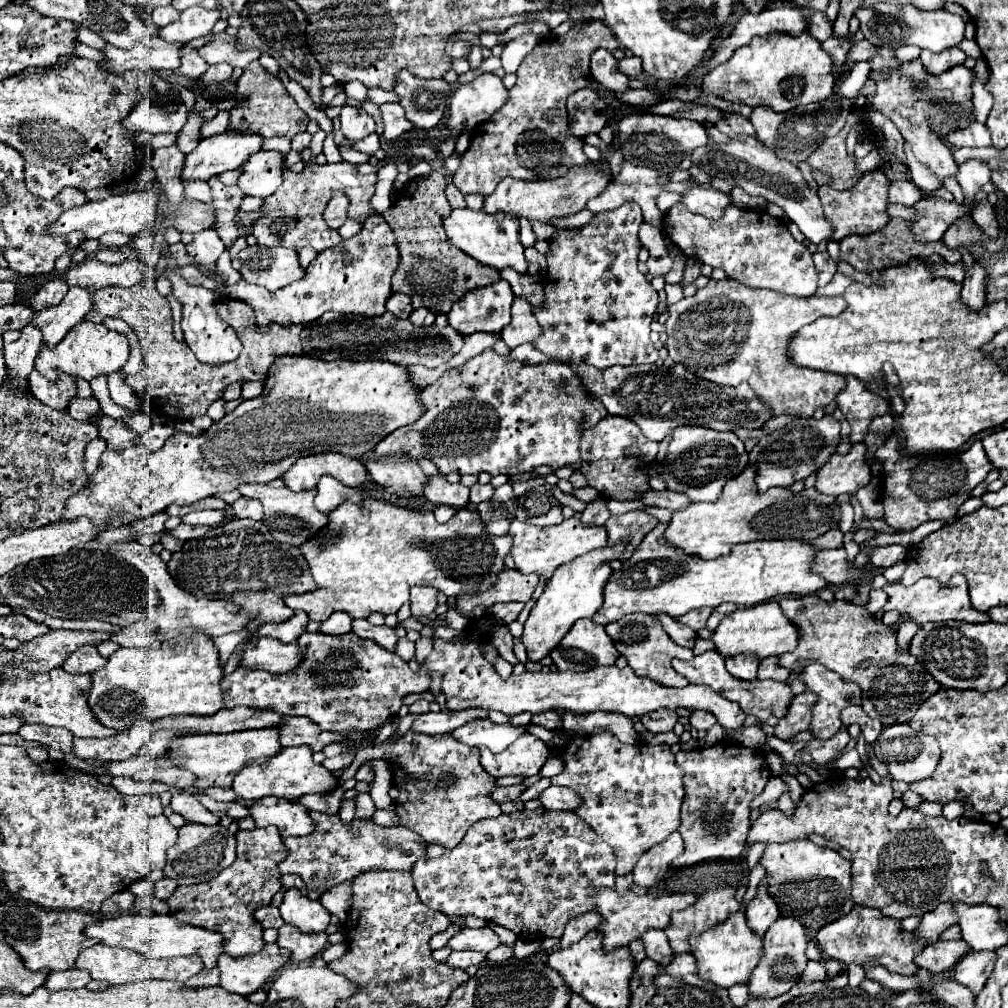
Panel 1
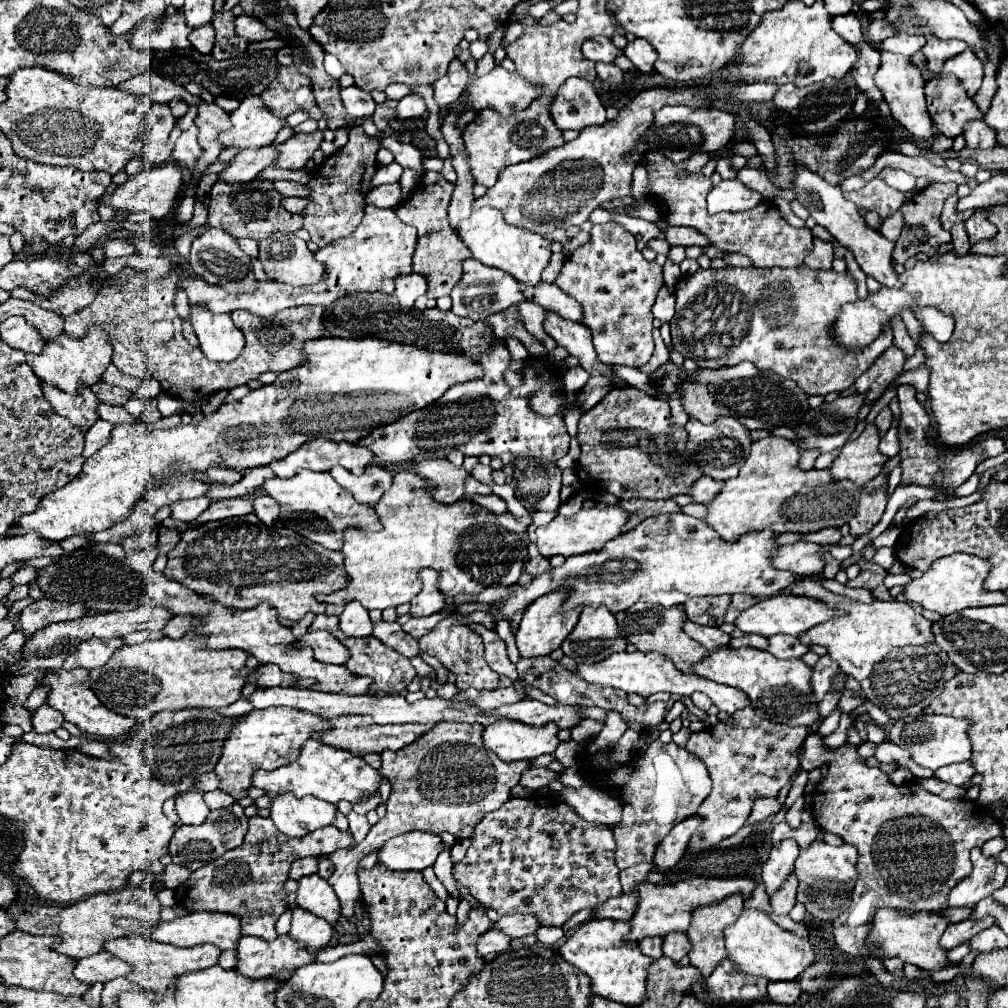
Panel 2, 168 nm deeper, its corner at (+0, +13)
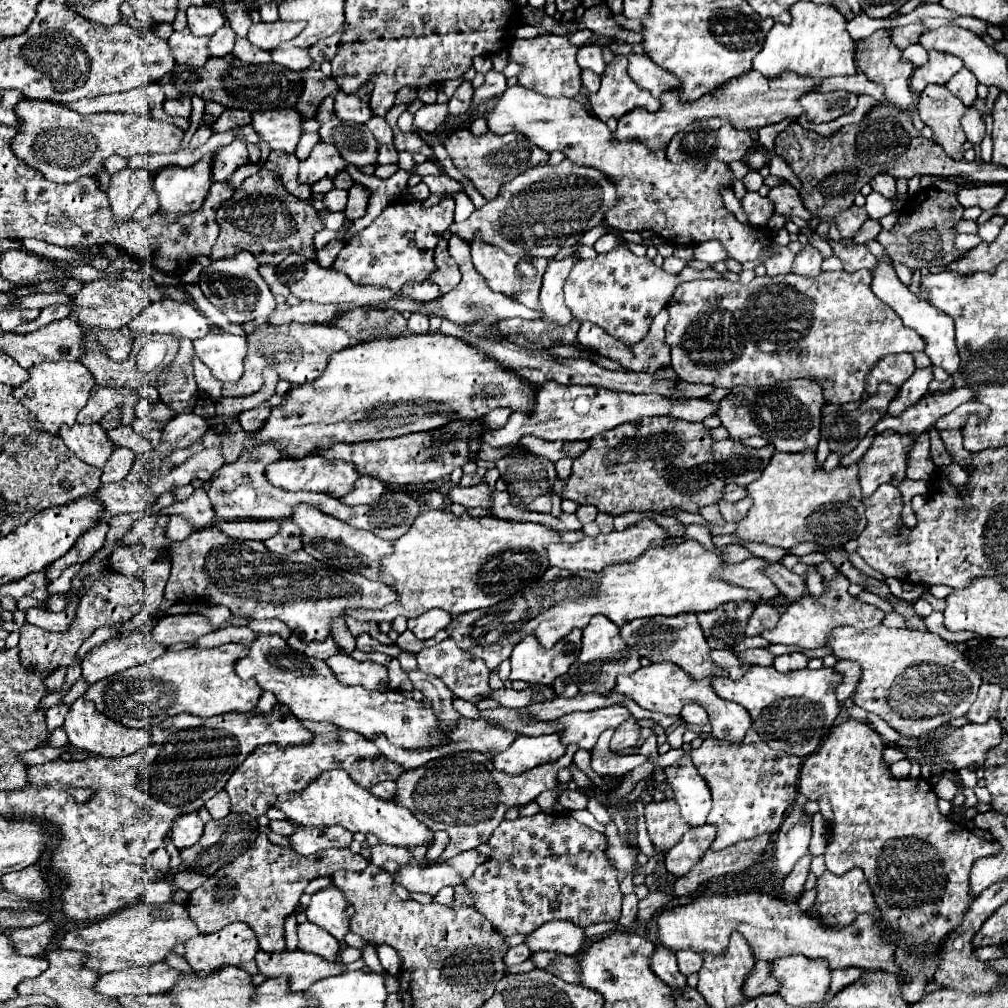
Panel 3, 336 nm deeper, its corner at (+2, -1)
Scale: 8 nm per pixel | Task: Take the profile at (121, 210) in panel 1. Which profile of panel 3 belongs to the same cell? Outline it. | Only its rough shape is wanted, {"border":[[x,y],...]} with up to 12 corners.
{"border":[[213,153],[159,169],[155,191],[173,219],[205,203]]}

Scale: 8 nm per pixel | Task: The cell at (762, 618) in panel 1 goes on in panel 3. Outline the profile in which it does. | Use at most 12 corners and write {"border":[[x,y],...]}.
{"border":[[831,561],[817,565],[825,593],[787,605],[769,643],[827,647],[835,627],[869,629],[885,613],[847,593]]}

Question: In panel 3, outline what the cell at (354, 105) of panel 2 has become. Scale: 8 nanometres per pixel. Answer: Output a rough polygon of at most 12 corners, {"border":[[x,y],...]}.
{"border":[[369,91],[335,93],[335,113],[341,121],[367,123],[371,119]]}

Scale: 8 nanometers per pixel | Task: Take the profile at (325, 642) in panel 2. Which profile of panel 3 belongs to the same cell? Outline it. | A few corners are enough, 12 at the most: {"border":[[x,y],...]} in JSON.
{"border":[[343,653],[327,663],[345,685],[377,691],[389,685],[387,667]]}

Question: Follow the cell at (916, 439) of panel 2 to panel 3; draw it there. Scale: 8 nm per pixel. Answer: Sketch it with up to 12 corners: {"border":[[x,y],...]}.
{"border":[[917,369],[889,405],[897,417],[927,395],[933,369]]}

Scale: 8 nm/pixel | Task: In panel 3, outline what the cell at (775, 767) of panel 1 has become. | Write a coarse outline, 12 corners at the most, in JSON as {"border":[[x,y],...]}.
{"border":[[861,869],[817,879],[817,917],[847,927],[877,913]]}

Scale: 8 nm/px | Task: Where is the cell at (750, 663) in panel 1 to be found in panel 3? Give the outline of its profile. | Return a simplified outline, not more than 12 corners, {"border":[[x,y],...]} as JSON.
{"border":[[767,649],[739,653],[741,663],[773,665],[775,655]]}

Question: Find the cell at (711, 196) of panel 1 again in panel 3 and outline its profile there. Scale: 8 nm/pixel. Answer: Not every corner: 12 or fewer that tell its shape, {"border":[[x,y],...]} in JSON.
{"border":[[747,191],[741,199],[749,223],[765,227],[775,213],[773,201]]}

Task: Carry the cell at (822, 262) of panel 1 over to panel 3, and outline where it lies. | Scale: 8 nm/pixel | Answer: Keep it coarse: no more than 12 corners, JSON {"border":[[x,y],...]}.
{"border":[[805,245],[791,273],[813,277],[821,273],[817,249]]}

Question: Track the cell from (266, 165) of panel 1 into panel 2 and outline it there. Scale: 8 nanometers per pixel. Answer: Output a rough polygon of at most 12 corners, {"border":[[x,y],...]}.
{"border":[[299,133],[277,145],[279,169],[303,169],[323,133]]}

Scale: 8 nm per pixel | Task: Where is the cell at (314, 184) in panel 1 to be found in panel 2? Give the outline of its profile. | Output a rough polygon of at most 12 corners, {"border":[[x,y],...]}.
{"border":[[363,129],[311,171],[303,227],[319,248],[357,229],[379,145]]}

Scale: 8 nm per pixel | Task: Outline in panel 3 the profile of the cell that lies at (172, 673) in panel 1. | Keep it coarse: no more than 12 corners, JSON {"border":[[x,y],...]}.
{"border":[[247,647],[167,651],[85,699],[143,729],[171,715],[249,713]]}

